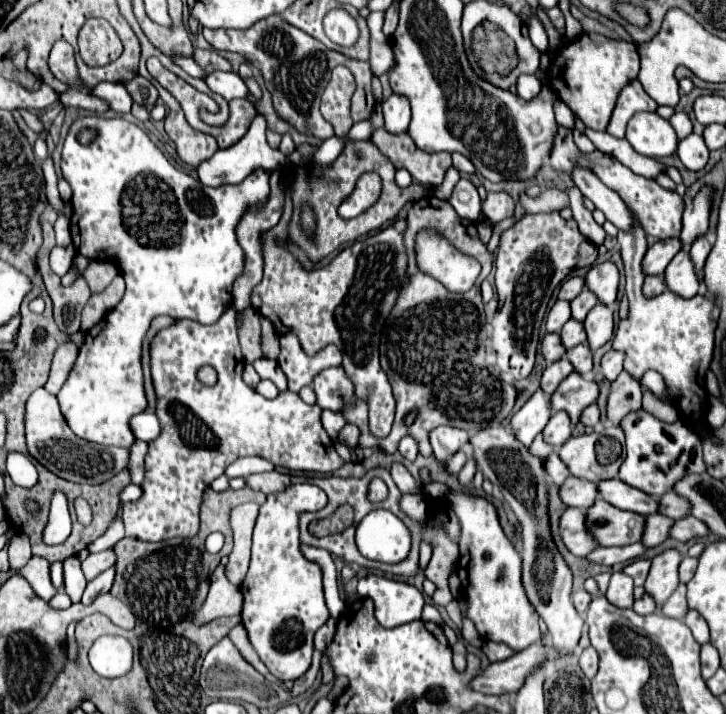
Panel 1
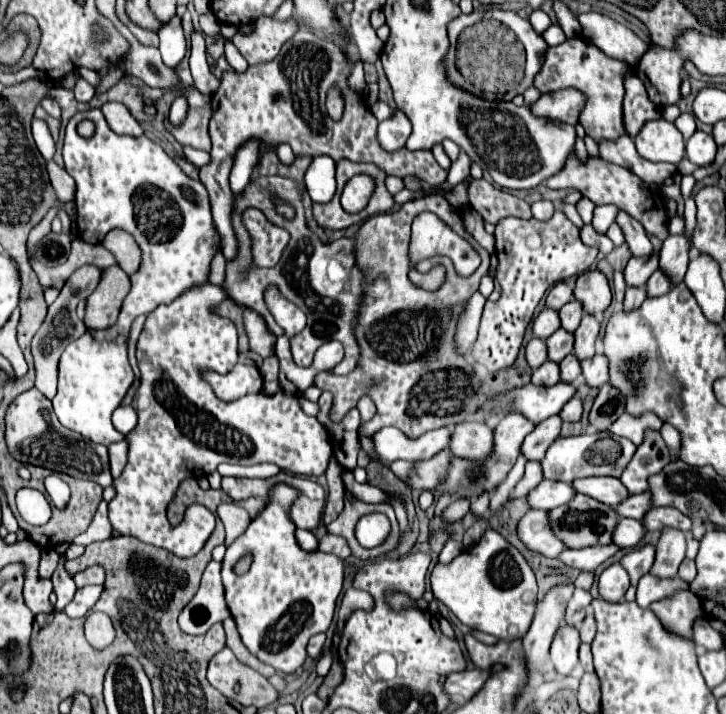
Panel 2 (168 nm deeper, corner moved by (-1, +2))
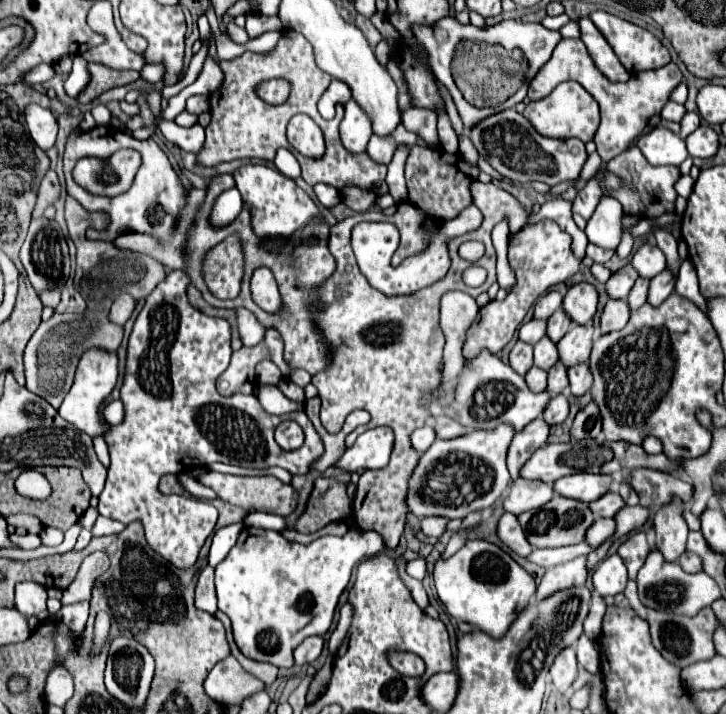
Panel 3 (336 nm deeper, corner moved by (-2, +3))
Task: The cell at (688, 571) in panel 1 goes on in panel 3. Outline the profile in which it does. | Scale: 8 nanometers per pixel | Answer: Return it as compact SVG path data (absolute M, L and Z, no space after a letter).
M684 553L684 555L680 557L680 565L682 565L682 569L684 569L686 573L698 573L698 571L702 571L702 561L700 561L700 557L696 557L696 555L692 555L692 553Z

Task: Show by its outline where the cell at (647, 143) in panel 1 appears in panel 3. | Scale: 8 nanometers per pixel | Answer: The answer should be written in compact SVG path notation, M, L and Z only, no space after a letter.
M666 127L652 129L636 145L652 165L680 165L688 157L684 141Z

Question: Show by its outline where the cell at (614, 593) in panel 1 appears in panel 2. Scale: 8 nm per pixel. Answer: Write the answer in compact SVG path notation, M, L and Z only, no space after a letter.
M615 562L601 572L597 586L601 598L605 598L607 602L621 602L629 588L629 574L619 562Z

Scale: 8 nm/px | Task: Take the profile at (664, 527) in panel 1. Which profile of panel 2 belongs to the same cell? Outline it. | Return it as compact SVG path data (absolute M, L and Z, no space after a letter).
M619 518L615 530L613 530L613 544L619 548L631 548L635 546L641 536L643 536L645 528L639 520L629 520L629 518Z

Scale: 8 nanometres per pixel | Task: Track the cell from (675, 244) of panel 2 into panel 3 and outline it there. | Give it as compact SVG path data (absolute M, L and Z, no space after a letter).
M666 267L666 271L658 273L652 281L650 281L650 293L648 293L648 303L650 305L660 305L664 303L664 299L670 297L670 293L676 287L676 277L672 275L670 267Z

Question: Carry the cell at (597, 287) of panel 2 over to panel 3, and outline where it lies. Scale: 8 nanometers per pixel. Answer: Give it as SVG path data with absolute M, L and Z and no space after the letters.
M576 283L568 289L564 297L564 311L578 325L592 323L598 309L598 291L590 283Z

